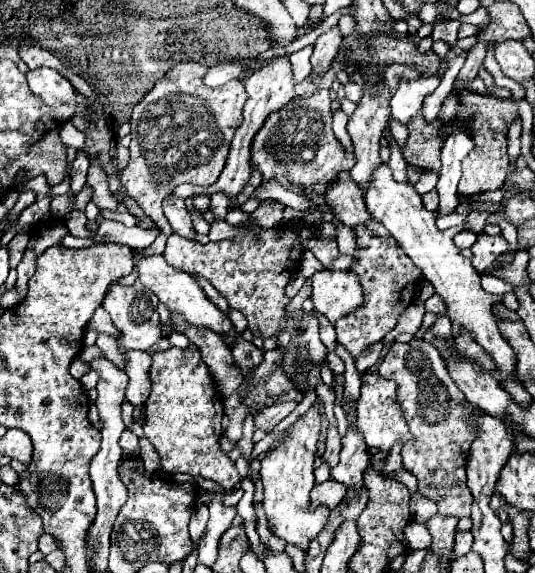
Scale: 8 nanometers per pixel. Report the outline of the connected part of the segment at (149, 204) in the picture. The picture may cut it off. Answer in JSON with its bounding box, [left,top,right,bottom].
[114,61,248,286]

